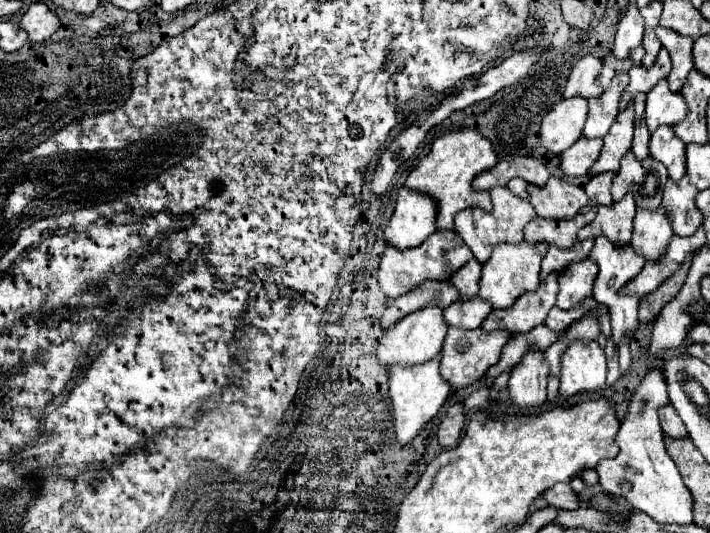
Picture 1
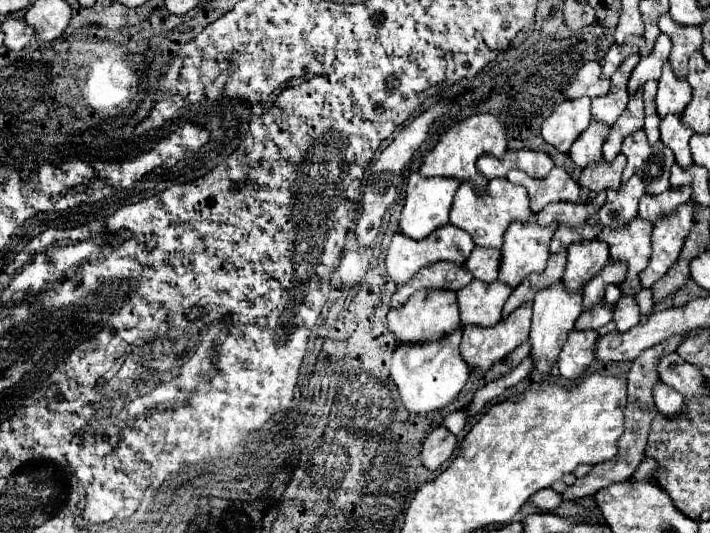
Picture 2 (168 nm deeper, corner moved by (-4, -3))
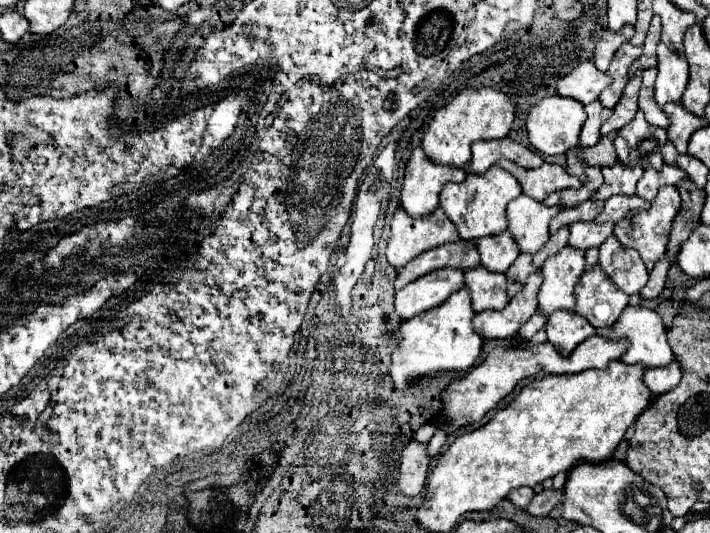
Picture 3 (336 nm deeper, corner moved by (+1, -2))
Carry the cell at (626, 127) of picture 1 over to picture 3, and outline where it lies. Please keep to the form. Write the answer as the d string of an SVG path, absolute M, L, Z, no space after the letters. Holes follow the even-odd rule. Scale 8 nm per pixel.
M634 73L634 77L628 81L628 85L624 89L624 97L614 107L612 117L602 125L602 129L600 129L602 135L610 135L612 131L618 131L618 129L622 129L624 125L628 125L634 119L634 115L638 111L640 83L642 83L642 73Z

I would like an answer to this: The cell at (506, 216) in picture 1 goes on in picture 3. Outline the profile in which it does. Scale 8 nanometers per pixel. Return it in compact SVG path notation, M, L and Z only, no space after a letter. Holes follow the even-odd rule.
M494 165L484 175L466 175L462 183L448 183L440 193L440 207L452 219L462 239L474 241L488 235L500 235L506 229L506 205L522 193L520 183L504 169Z

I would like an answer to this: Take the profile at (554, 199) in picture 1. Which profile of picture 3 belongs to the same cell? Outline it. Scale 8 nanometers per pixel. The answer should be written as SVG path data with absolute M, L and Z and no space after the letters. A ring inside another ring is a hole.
M500 159L498 165L506 171L510 171L518 179L524 195L528 195L536 201L544 201L554 191L580 189L580 185L582 185L576 177L568 175L560 165L552 165L552 163L544 163L538 169L524 169L512 161Z

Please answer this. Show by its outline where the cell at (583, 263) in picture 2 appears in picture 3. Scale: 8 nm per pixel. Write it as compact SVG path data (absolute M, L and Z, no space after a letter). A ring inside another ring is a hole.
M580 221L576 225L570 225L570 239L568 245L572 249L588 251L592 247L600 247L610 235L612 235L612 225L608 223L594 223L594 221Z

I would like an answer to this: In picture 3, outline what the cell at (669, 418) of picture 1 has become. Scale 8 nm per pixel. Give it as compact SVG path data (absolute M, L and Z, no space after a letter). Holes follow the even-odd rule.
M674 361L674 365L668 365L666 369L648 369L644 373L644 385L650 389L652 397L658 397L674 389L680 383L680 377L682 377L680 365Z

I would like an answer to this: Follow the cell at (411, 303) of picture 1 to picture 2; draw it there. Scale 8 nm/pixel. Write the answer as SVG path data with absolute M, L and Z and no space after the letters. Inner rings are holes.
M435 262L433 266L425 266L419 270L405 286L399 286L391 298L391 308L401 306L407 298L423 288L443 288L443 290L461 290L473 280L473 276L465 270L465 266L455 266L451 262Z

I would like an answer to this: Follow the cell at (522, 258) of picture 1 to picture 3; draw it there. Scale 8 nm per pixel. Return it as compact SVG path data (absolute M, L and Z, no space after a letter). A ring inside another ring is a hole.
M516 197L508 209L508 231L518 245L520 253L534 255L548 241L548 223L560 211L560 207L546 207L540 201L532 201L530 197Z

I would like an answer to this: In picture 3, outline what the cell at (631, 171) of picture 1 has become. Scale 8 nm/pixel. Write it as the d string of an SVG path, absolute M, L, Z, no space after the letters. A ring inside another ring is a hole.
M636 113L634 121L630 121L626 127L622 127L616 133L614 147L618 153L618 161L626 167L642 167L642 169L662 169L662 147L666 143L666 131L664 129L652 129L652 125L646 123L644 113Z

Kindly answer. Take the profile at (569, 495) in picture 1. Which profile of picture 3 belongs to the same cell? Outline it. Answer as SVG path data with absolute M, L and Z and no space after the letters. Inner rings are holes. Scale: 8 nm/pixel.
M520 487L520 489L514 489L514 491L508 495L508 499L510 499L510 501L518 507L518 509L526 509L526 507L530 505L532 497L534 497L534 491L532 491L530 487Z

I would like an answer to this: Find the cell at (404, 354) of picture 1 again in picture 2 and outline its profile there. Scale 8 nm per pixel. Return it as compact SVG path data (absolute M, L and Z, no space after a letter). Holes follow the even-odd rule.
M421 290L421 294L413 294L413 298L409 298L405 306L399 306L399 310L389 310L387 322L389 322L389 332L395 336L397 342L437 340L459 326L457 296L449 294L447 290Z

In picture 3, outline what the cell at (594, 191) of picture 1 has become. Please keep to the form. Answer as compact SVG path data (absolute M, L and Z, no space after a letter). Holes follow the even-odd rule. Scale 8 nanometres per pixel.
M614 133L604 135L594 147L574 147L566 153L568 157L568 173L586 183L588 167L608 167L618 161L614 149Z

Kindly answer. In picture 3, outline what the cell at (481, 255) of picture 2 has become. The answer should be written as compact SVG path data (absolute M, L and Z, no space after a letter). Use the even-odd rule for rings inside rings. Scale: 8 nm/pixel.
M508 231L500 233L500 237L482 237L476 241L476 249L480 253L480 265L492 273L506 273L518 257L516 245L512 245Z

